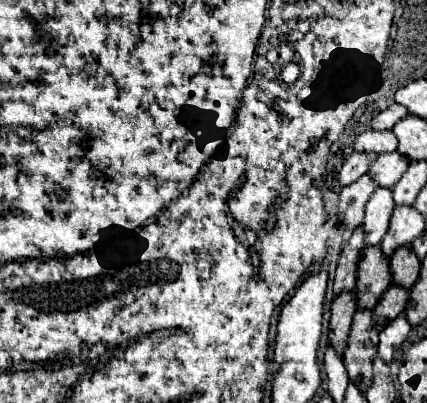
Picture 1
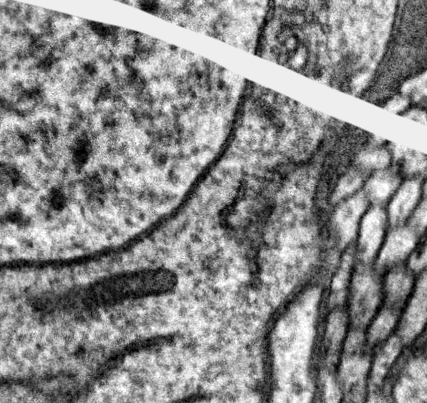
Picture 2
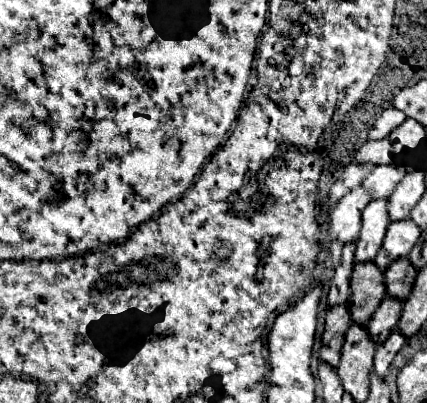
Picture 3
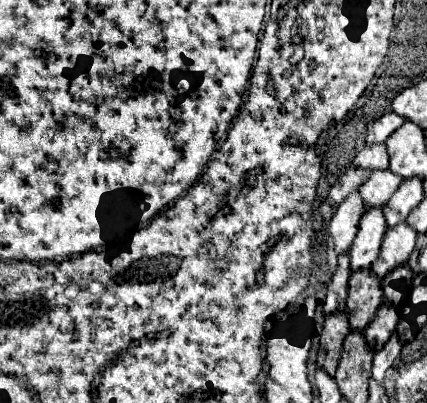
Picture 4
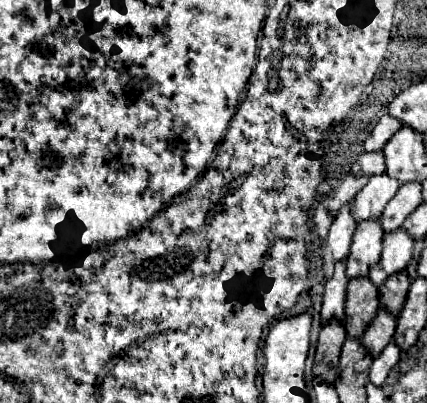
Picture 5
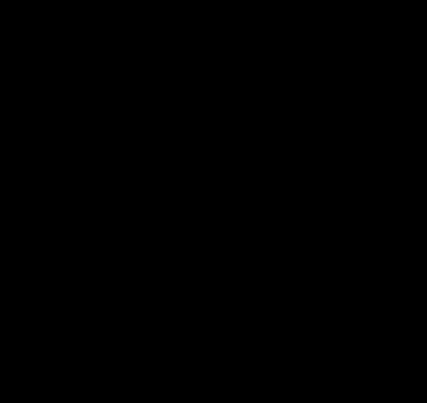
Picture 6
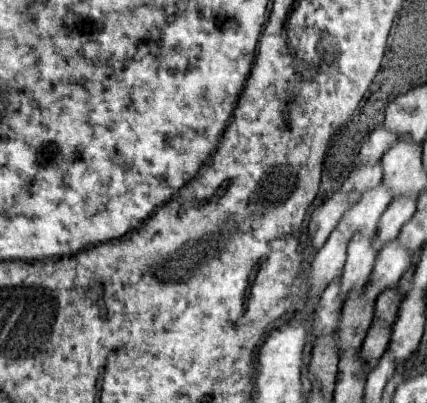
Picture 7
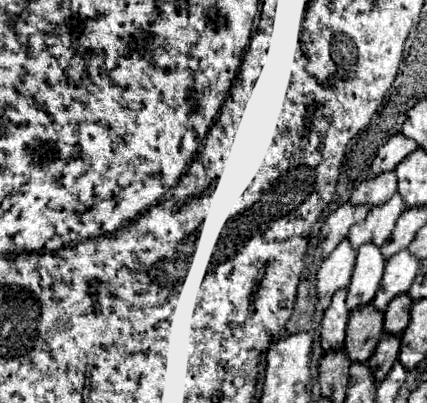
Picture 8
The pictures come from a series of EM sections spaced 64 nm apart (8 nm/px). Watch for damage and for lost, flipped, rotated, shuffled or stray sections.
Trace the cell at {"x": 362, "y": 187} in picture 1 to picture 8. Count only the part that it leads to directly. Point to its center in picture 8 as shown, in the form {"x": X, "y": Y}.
{"x": 337, "y": 269}

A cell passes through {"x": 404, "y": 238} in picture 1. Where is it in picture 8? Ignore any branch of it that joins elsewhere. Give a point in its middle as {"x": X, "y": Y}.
{"x": 400, "y": 274}

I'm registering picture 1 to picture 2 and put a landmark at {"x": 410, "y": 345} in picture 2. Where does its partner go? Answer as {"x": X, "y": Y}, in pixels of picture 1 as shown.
{"x": 415, "y": 331}

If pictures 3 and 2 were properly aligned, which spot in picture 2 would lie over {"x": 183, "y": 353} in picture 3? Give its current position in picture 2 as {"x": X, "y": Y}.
{"x": 181, "y": 358}

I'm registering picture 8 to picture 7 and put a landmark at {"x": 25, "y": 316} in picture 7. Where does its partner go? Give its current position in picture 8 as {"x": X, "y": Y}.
{"x": 9, "y": 313}

